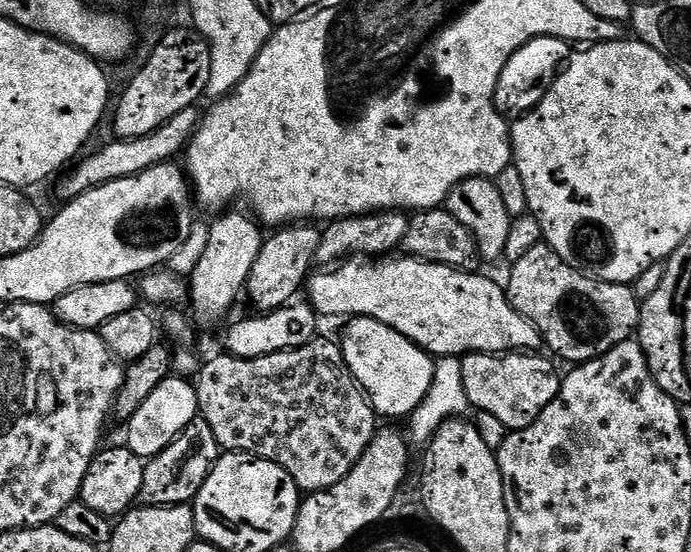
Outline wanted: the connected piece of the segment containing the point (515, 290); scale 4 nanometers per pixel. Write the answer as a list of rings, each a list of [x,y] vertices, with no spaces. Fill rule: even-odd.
[[[542,242],[511,265],[506,291],[514,310],[540,329],[546,348],[548,344],[547,351],[575,366],[633,339],[640,326],[642,301],[629,285],[602,282],[592,274],[583,276],[568,263],[549,244]]]

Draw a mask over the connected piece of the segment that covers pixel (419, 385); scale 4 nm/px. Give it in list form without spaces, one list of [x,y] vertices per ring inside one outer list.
[[[357,316],[349,319],[347,324],[348,329],[342,339],[346,366],[372,403],[377,417],[384,419],[385,416],[388,422],[400,422],[396,420],[403,416],[404,419],[411,417],[412,412],[422,406],[422,398],[426,398],[430,382],[434,382],[436,360],[413,340],[374,318]]]

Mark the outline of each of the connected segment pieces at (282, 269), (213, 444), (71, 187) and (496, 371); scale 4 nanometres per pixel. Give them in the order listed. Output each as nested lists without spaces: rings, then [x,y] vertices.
[[[293,222],[277,227],[273,232],[276,233],[265,239],[258,258],[254,258],[254,270],[250,270],[246,285],[246,296],[252,299],[252,304],[256,307],[253,309],[262,314],[285,308],[297,299],[296,291],[305,287],[316,264],[320,245],[321,229],[312,222]]]
[[[199,418],[192,420],[184,433],[176,436],[174,442],[162,450],[162,454],[151,457],[145,463],[139,503],[149,508],[191,505],[198,490],[202,490],[202,482],[206,482],[210,470],[221,455],[221,446],[214,438],[214,430],[210,430],[210,425]]]
[[[193,106],[182,110],[182,114],[170,118],[170,122],[158,126],[158,130],[154,130],[142,138],[134,138],[133,140],[112,138],[112,141],[105,148],[98,149],[90,156],[85,155],[79,163],[69,167],[55,181],[57,194],[64,202],[77,200],[82,194],[86,194],[106,182],[118,182],[118,178],[130,178],[134,174],[142,174],[142,170],[150,170],[159,164],[169,163],[173,158],[176,158],[179,152],[181,155],[187,149],[192,135],[200,128],[201,119],[201,109]]]
[[[517,350],[503,354],[470,352],[460,361],[462,386],[466,386],[466,398],[476,412],[494,414],[502,426],[519,430],[530,426],[554,402],[560,392],[561,373],[556,373],[553,361],[547,355],[536,356],[532,350]]]

